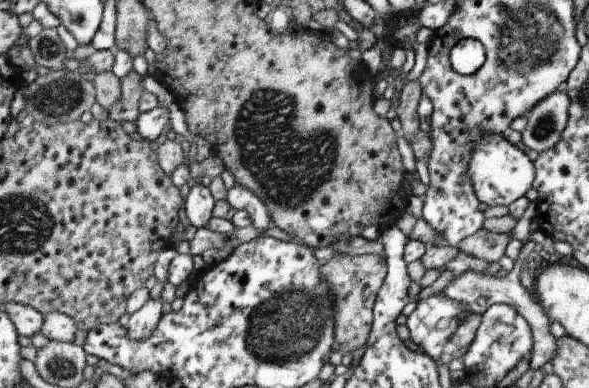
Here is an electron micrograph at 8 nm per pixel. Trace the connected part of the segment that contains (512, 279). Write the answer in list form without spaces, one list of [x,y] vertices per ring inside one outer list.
[[[527,241],[520,251],[519,258],[513,262],[512,268],[507,273],[496,272],[488,275],[487,273],[483,274],[476,273],[475,271],[467,271],[459,276],[453,277],[442,290],[442,294],[447,296],[447,298],[466,304],[468,312],[473,314],[481,314],[495,303],[505,303],[506,305],[512,306],[515,312],[517,312],[519,316],[522,316],[530,326],[532,347],[529,368],[533,371],[539,369],[544,362],[549,361],[556,349],[556,339],[549,334],[548,330],[548,326],[551,322],[545,316],[540,302],[535,299],[533,294],[529,294],[521,283],[519,283],[518,276],[521,259],[527,258],[529,252],[536,248],[537,246],[533,241]]]

